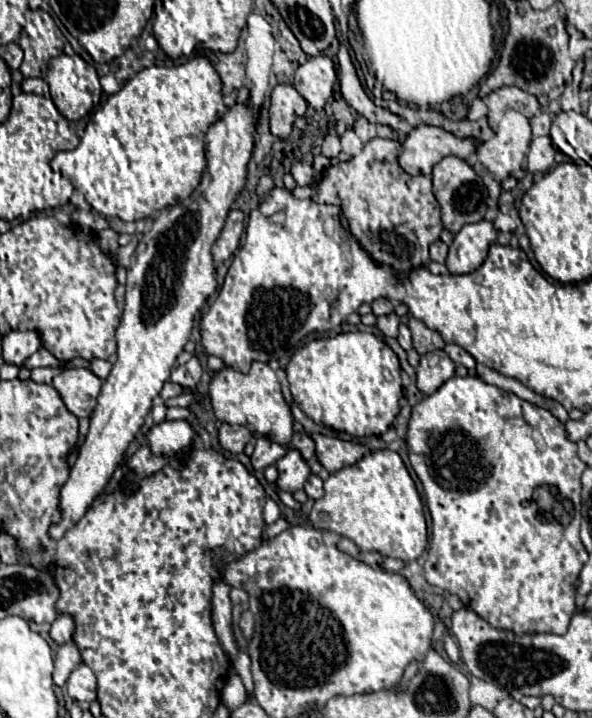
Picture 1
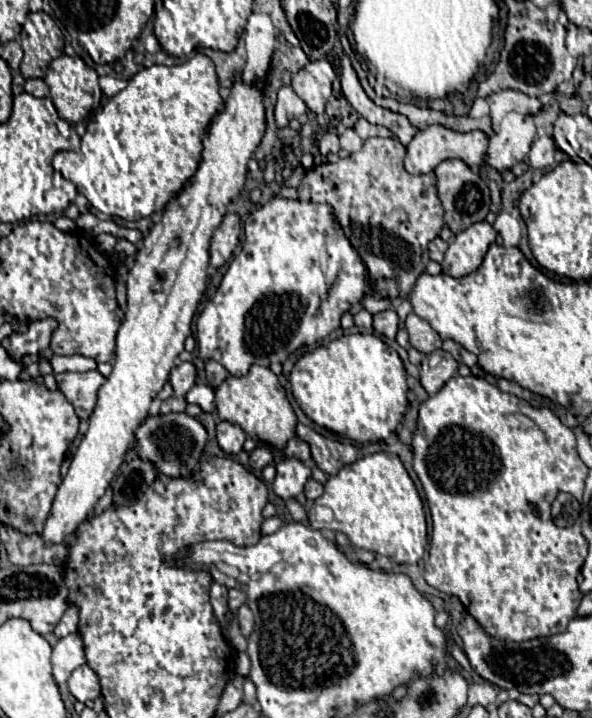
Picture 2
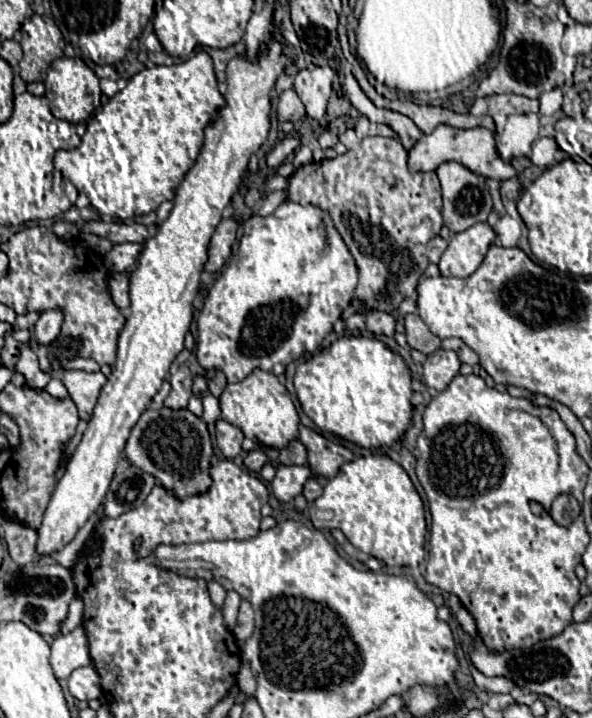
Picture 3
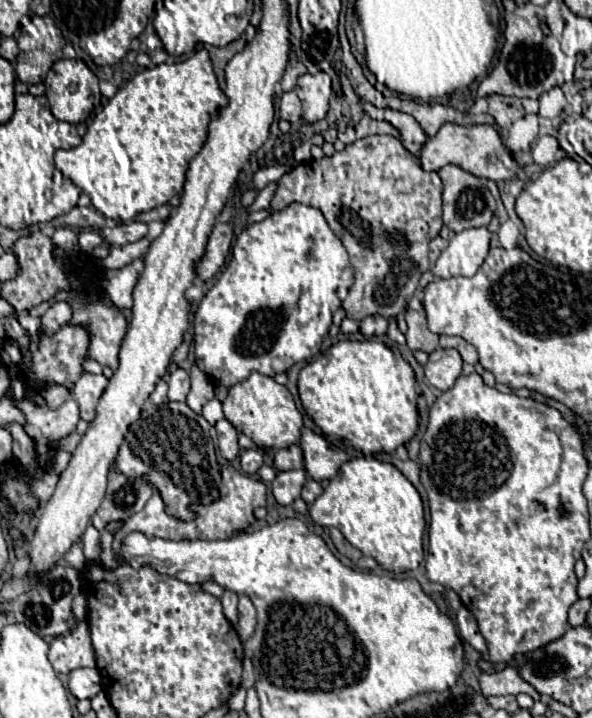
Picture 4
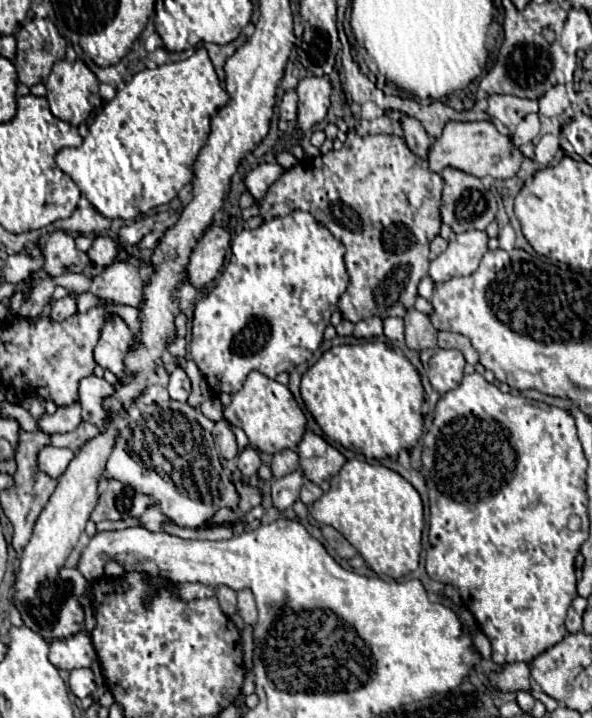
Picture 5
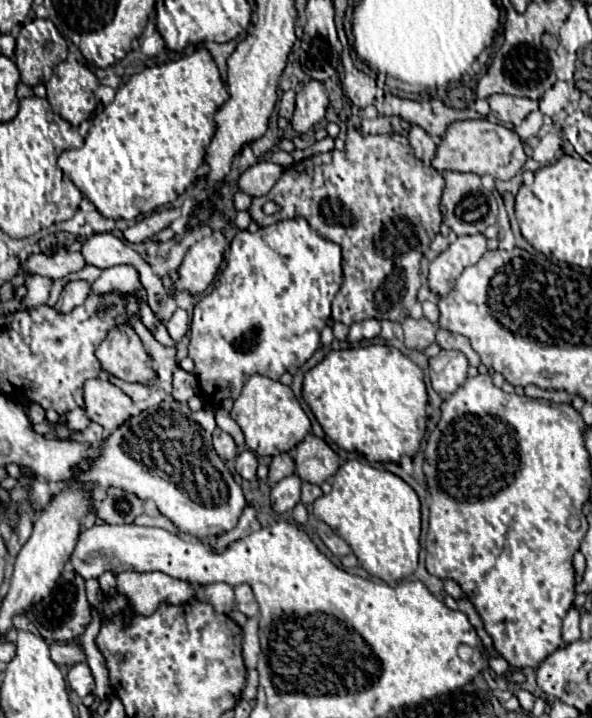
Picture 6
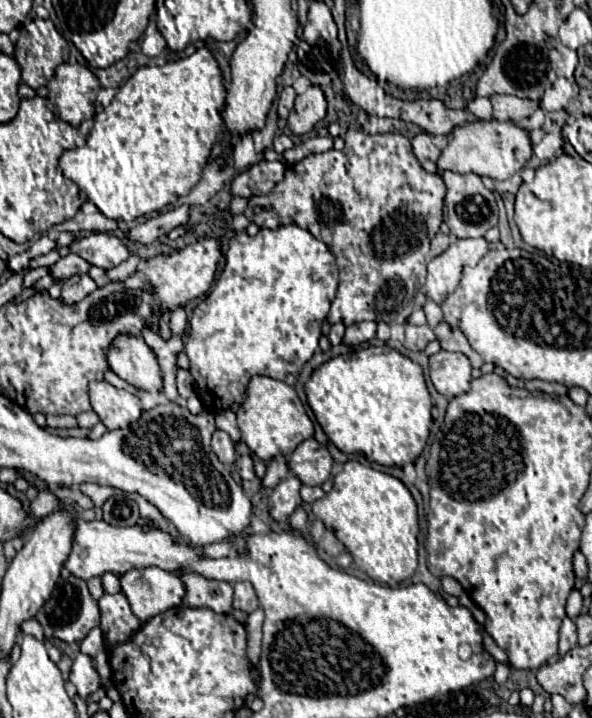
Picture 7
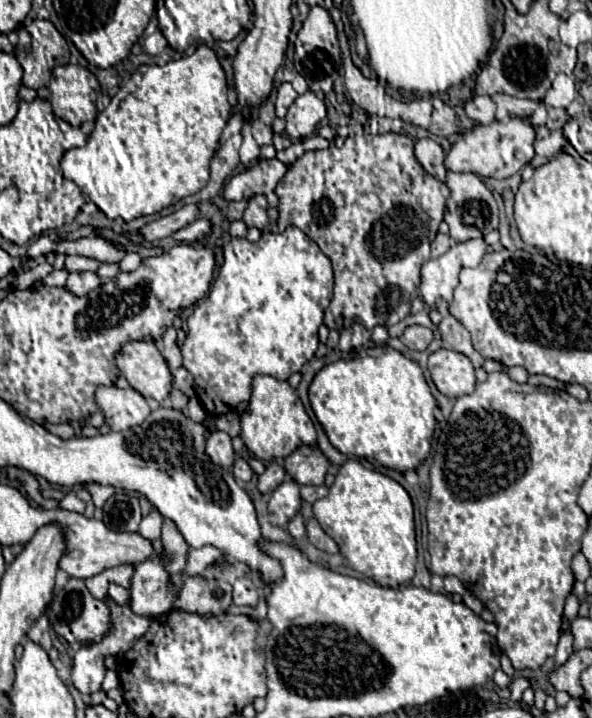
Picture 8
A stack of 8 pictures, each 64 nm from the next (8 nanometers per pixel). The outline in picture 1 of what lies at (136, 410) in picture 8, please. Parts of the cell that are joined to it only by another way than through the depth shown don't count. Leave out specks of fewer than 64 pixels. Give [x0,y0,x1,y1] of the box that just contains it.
[54,368,102,418]

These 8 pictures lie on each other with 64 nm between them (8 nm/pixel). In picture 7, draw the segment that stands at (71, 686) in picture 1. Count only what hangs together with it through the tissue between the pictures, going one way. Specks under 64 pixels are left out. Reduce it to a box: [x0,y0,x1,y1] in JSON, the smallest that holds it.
[70,652,100,696]

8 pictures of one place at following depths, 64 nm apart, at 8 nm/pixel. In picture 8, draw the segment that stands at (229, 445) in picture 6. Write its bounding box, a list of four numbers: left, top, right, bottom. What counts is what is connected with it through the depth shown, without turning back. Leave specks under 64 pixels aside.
[206,430,234,470]

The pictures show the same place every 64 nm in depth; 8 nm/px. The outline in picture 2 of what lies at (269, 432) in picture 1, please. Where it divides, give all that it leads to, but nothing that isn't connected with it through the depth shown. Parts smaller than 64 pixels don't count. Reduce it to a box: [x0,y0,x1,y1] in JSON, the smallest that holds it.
[216,366,298,450]

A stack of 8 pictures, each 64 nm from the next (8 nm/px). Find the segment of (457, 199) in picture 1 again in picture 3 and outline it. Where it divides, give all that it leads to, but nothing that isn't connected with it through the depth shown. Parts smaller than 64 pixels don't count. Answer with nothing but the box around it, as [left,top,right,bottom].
[436,162,492,232]

